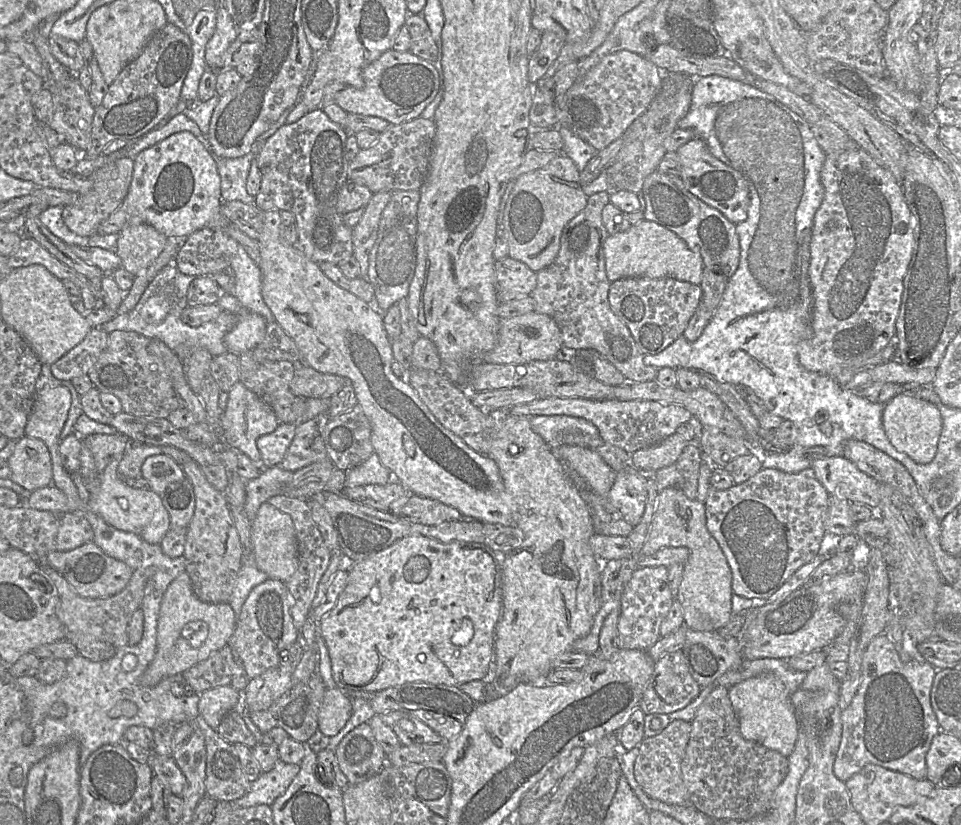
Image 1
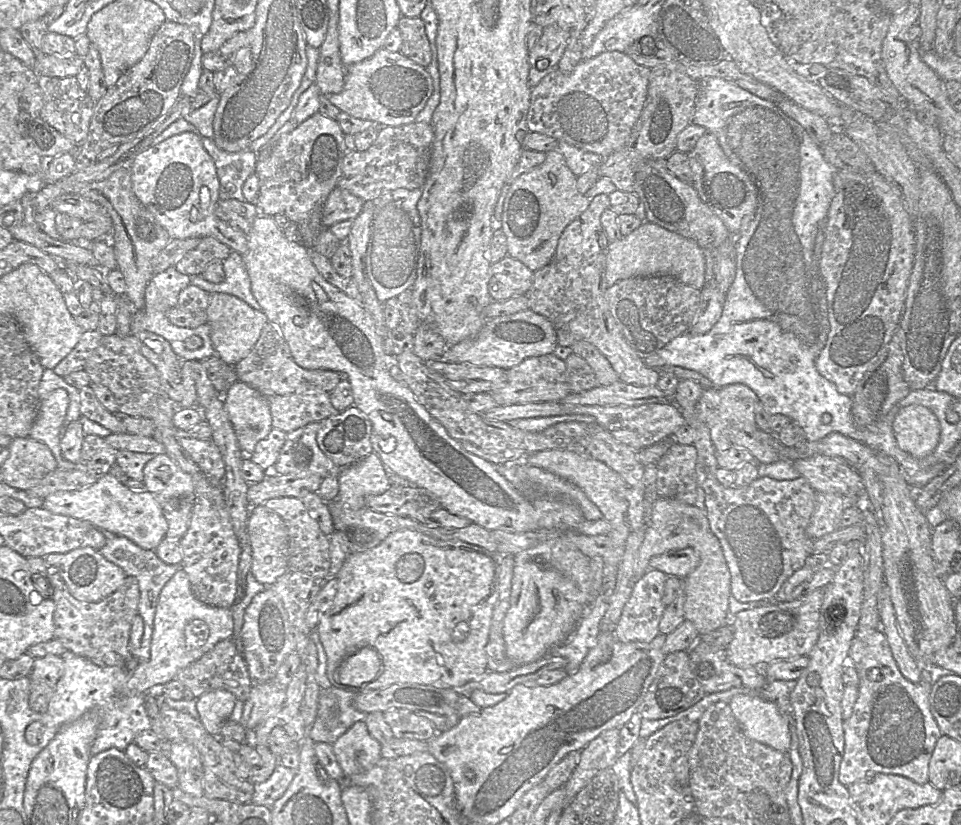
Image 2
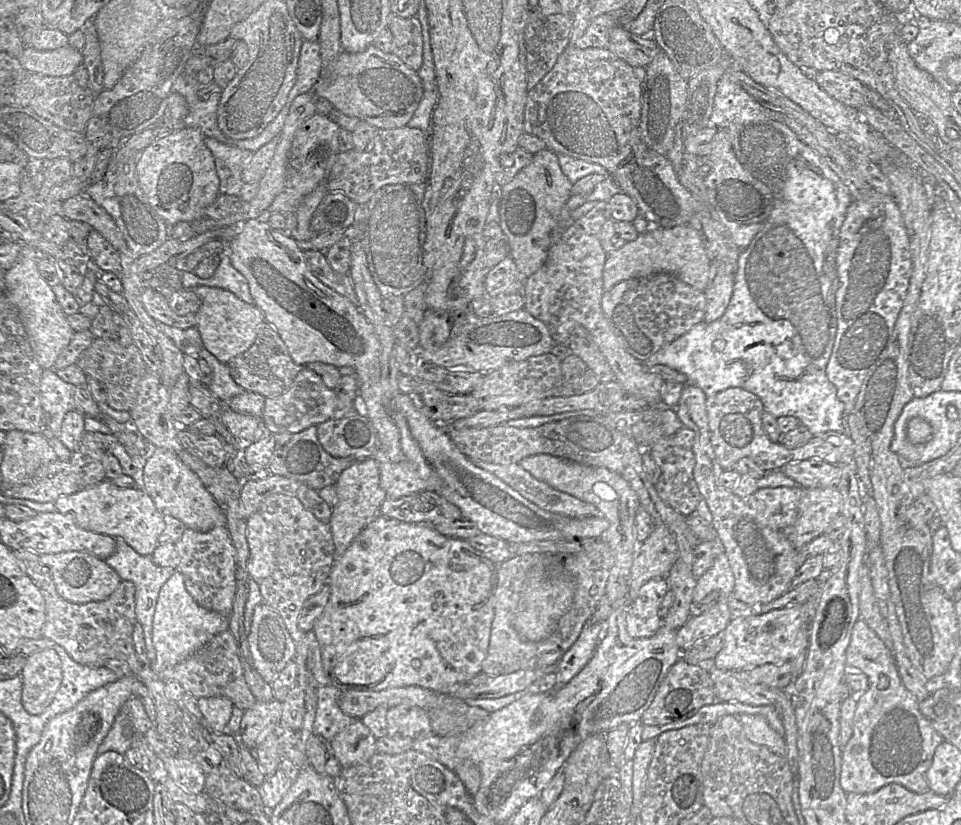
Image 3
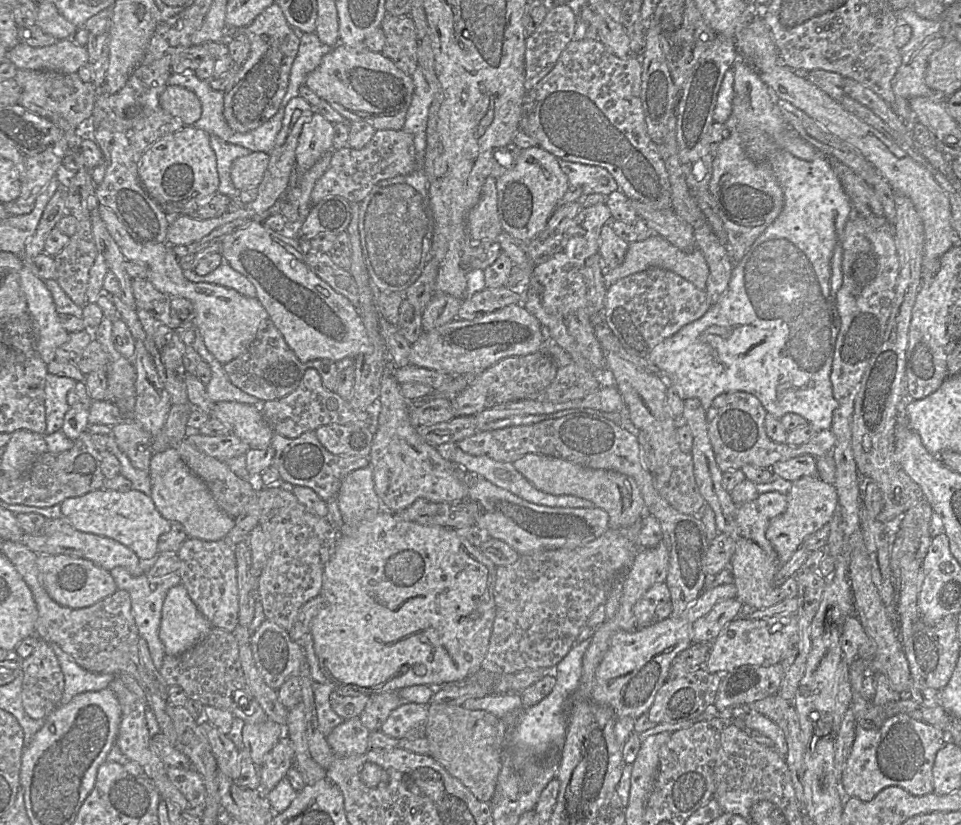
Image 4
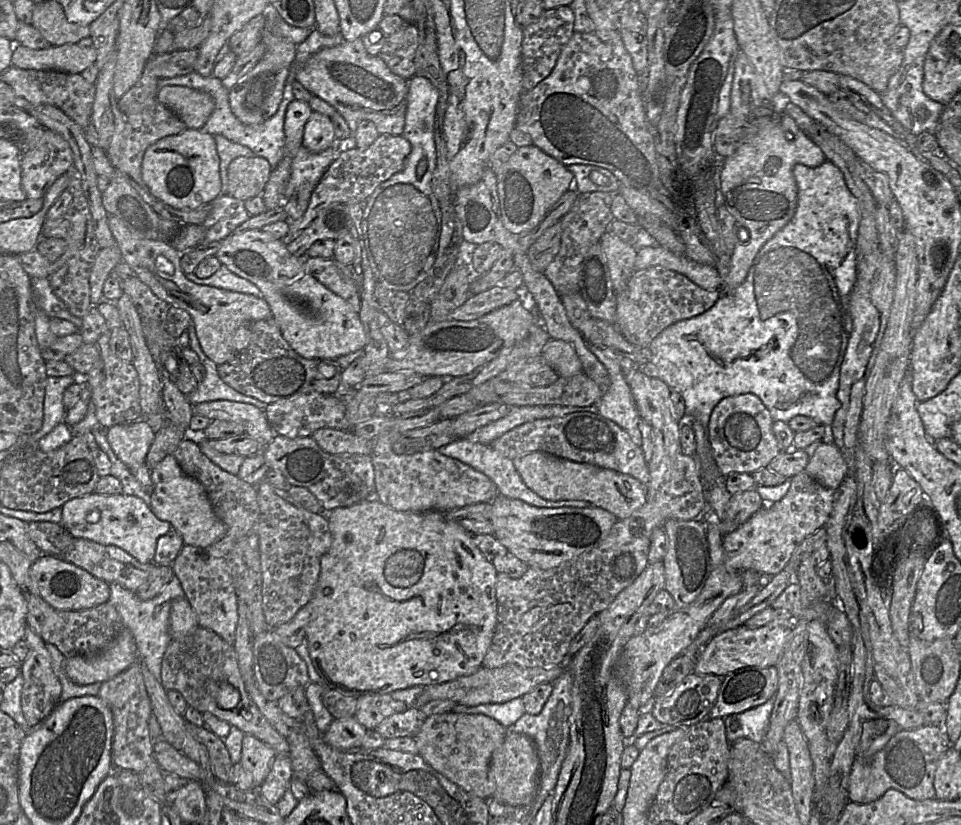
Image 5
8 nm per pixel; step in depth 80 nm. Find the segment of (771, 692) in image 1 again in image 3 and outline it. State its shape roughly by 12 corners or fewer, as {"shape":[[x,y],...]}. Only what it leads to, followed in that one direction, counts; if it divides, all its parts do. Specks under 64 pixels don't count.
{"shape":[[741,714],[749,741],[786,758],[784,737],[763,716]]}

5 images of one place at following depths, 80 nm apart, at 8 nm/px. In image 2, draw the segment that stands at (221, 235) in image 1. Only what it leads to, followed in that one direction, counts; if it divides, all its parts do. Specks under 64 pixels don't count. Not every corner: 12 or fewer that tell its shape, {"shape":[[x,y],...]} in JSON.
{"shape":[[203,237],[176,269],[200,275],[214,259],[224,261],[231,249],[213,237]]}

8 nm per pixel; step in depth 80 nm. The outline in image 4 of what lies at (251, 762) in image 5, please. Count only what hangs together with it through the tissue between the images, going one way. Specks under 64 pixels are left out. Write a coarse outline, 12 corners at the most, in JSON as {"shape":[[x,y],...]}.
{"shape":[[267,719],[247,723],[244,748],[261,767],[285,734],[285,727]]}

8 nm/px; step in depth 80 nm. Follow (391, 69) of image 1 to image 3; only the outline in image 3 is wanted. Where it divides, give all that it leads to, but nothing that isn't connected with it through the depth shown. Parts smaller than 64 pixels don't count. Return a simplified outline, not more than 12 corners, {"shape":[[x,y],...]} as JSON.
{"shape":[[373,43],[341,50],[313,89],[378,129],[408,125],[422,80]]}

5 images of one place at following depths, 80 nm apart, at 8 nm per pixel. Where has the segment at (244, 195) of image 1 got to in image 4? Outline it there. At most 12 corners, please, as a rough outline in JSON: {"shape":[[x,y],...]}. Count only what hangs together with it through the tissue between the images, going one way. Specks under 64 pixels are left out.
{"shape":[[210,135],[220,178],[218,192],[238,198],[231,179],[233,162],[252,153],[249,149]]}

